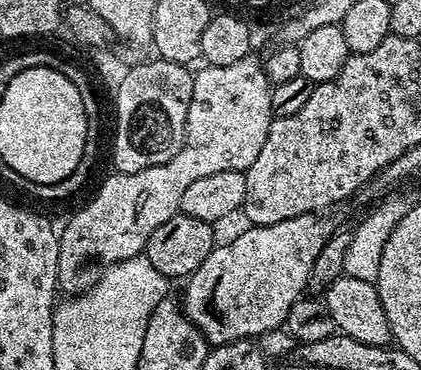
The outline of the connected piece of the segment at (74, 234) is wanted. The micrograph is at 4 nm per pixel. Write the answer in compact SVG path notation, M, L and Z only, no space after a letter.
M254 54L246 55L241 61L236 61L233 65L210 65L200 66L200 71L194 72L195 80L193 81L193 97L189 103L189 113L187 114L187 129L181 149L177 153L177 157L173 157L167 163L162 165L153 165L149 169L141 169L137 173L111 173L111 176L104 181L99 187L99 192L72 217L67 223L67 228L61 231L59 235L59 286L58 290L64 296L82 295L84 291L97 282L103 276L104 271L108 267L112 267L115 263L123 263L126 259L131 259L135 255L144 254L149 237L153 237L153 229L157 229L157 225L165 225L165 221L169 221L169 217L180 214L179 206L181 205L181 196L185 194L185 189L189 189L189 185L193 185L193 181L197 181L201 177L210 177L212 173L225 173L226 171L242 171L244 173L249 169L249 165L253 165L253 161L257 161L257 153L261 153L261 145L265 145L265 137L269 137L269 125L272 121L271 113L271 88L273 84L268 81L267 73L262 62L255 60Z

